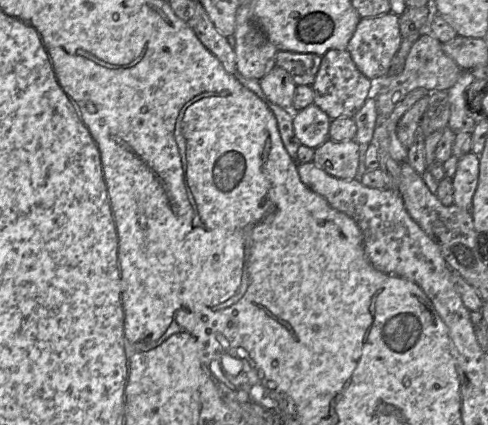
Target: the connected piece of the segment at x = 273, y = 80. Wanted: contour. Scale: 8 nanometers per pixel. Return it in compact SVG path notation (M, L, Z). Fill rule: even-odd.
M275 65L259 82L270 102L284 109L292 108L296 84L286 70Z

